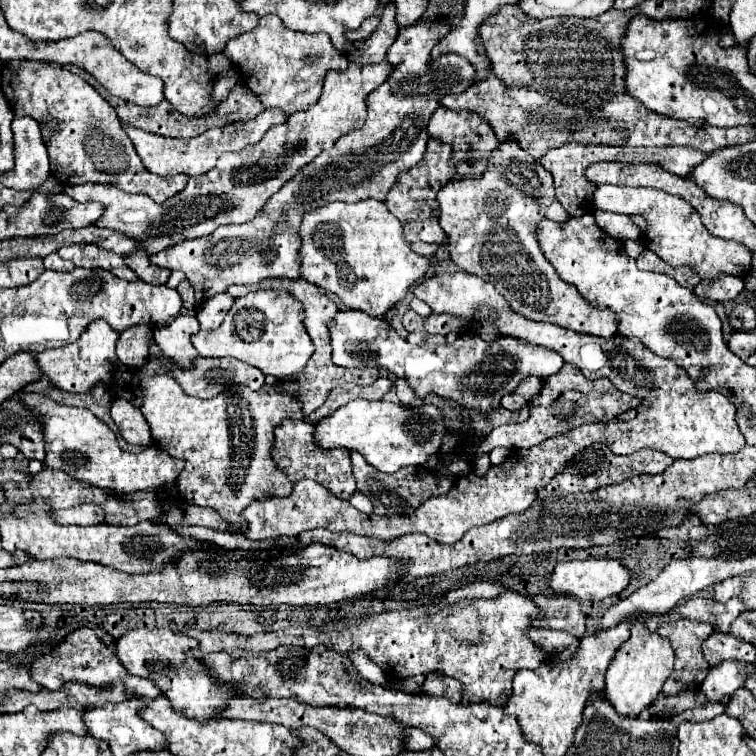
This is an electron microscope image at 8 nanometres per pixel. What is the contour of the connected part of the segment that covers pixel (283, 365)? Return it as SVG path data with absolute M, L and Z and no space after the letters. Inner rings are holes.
M258 290L236 298L224 322L216 330L200 330L194 334L192 344L200 356L232 356L262 370L264 374L276 376L278 380L298 374L314 352L314 344L304 328L302 302L284 290Z

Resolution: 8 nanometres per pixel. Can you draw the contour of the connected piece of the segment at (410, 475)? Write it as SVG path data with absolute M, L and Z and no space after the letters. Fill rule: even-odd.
M350 452L352 456L352 470L354 470L354 478L356 478L356 486L358 490L368 496L374 504L374 514L380 516L402 516L402 514L410 514L412 510L416 510L424 500L428 500L430 496L442 496L452 488L452 480L448 480L446 476L432 476L428 470L424 470L422 466L406 466L404 470L398 470L396 474L380 474L374 466L370 466L362 454Z

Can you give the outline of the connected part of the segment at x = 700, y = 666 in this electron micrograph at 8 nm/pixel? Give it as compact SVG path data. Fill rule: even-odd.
M676 620L658 626L658 634L666 636L676 654L676 666L672 676L666 680L662 694L678 694L688 684L702 684L708 676L710 664L702 656L702 642L714 632L710 624L692 620Z

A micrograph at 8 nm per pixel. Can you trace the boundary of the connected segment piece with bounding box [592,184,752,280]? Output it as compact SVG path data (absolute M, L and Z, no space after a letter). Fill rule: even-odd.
M598 186L594 190L594 210L616 212L628 216L642 216L648 224L648 232L640 236L644 248L656 252L670 266L690 266L702 280L716 280L724 274L744 276L752 268L752 254L740 246L738 242L724 242L712 238L704 224L700 222L700 214L688 206L682 198L672 194L664 194L660 190L646 188L626 188L626 186Z

